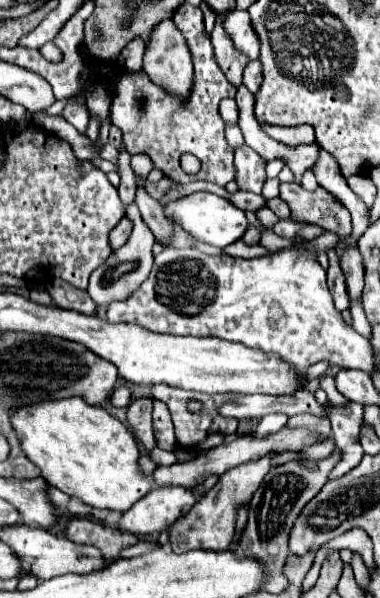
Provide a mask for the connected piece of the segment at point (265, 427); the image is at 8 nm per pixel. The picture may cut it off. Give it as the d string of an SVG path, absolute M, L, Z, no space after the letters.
M268 414L256 426L256 436L264 436L268 432L276 432L276 430L284 428L286 422L288 422L288 416L284 416L284 414Z

